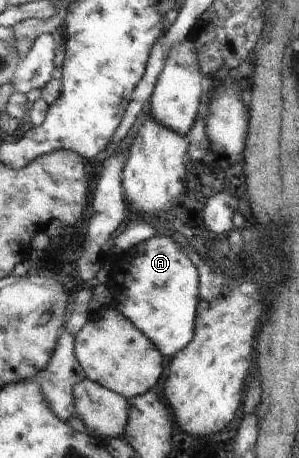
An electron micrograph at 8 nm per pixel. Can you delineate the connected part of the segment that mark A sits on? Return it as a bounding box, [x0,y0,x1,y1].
[105,233,199,357]

